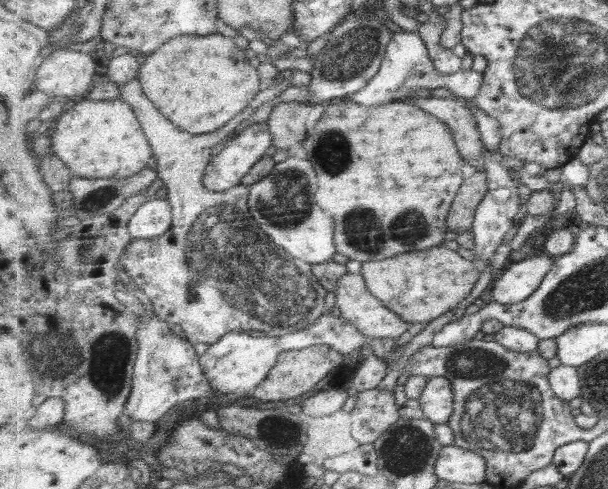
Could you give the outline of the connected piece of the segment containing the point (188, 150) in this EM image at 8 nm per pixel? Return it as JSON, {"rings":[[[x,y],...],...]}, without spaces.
{"rings":[[[135,77],[127,84],[119,84],[120,98],[126,100],[139,116],[145,130],[154,157],[158,162],[158,178],[164,182],[172,204],[173,224],[165,235],[155,239],[133,239],[127,246],[127,252],[121,256],[121,265],[132,279],[148,296],[157,316],[171,325],[179,324],[184,336],[193,344],[203,342],[207,345],[218,343],[223,335],[233,331],[263,331],[267,336],[280,337],[287,333],[309,328],[326,312],[325,294],[327,289],[318,281],[309,262],[289,256],[282,246],[271,242],[271,237],[260,228],[250,213],[250,186],[235,186],[226,192],[214,192],[206,188],[203,180],[205,171],[211,162],[211,150],[217,144],[228,141],[232,131],[241,121],[247,120],[255,109],[264,102],[279,98],[283,90],[293,86],[287,78],[274,86],[263,89],[251,104],[231,118],[219,131],[195,135],[179,129],[169,122],[154,102],[144,93],[141,81]]]}

